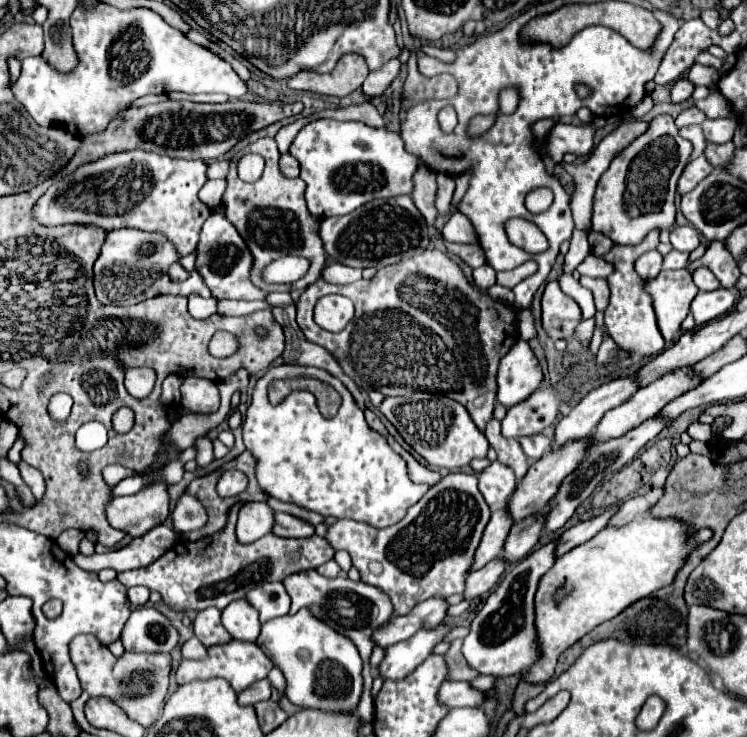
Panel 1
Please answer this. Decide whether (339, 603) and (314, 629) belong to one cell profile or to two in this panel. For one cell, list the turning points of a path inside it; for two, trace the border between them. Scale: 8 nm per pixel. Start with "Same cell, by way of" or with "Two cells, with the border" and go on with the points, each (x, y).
Two cells, with the border (289, 615), (296, 615), (298, 610), (308, 609), (323, 623), (328, 624), (336, 632), (352, 640), (362, 659)

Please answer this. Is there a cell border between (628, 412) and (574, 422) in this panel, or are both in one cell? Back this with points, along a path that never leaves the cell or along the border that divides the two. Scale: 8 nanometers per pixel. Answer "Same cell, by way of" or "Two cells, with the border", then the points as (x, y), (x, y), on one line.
Two cells, with the border (592, 436), (593, 431), (595, 431), (595, 425), (598, 425), (602, 416), (608, 410), (621, 406), (639, 390), (639, 387)

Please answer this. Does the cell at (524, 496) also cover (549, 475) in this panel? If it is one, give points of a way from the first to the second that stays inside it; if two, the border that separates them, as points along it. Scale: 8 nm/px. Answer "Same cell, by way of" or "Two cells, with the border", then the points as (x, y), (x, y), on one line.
Same cell, by way of (534, 486)

